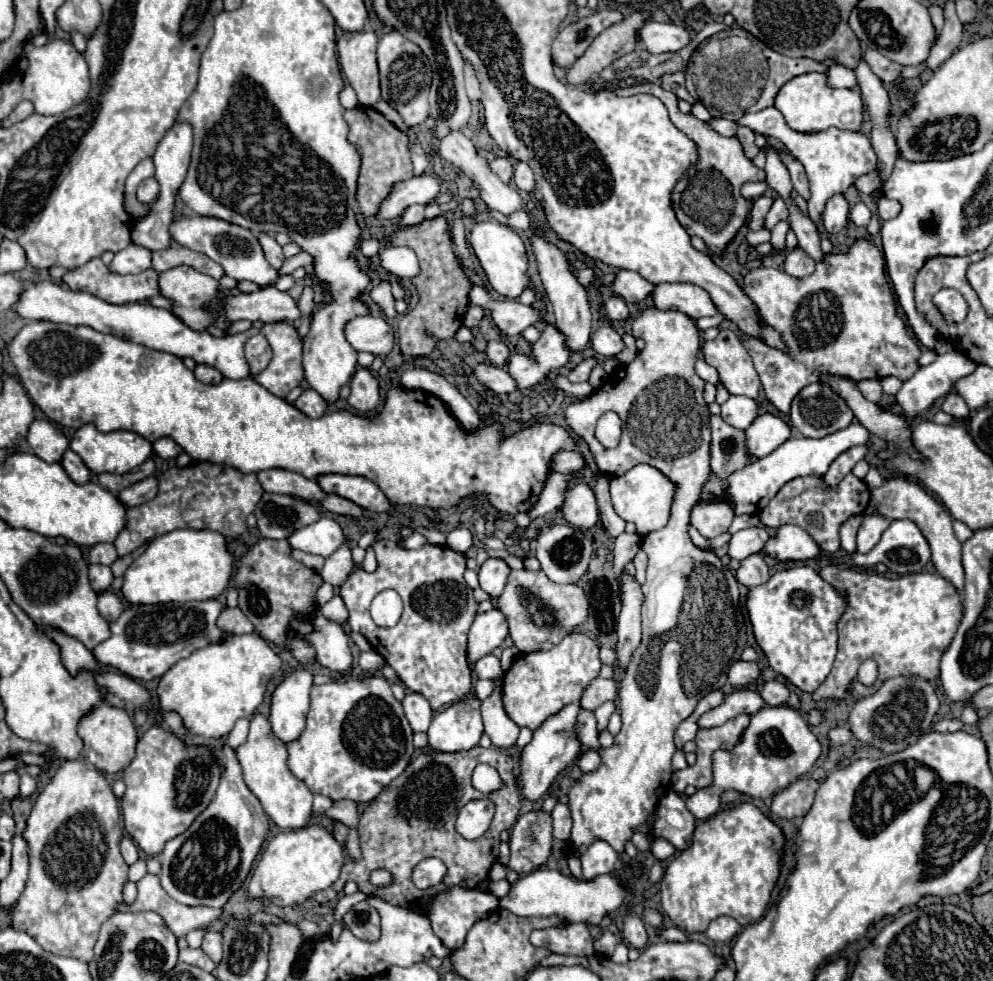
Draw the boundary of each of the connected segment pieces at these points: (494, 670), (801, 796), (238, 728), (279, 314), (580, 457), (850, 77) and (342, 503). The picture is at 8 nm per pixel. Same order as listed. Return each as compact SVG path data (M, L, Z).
M488 654L482 660L478 660L474 664L474 672L478 674L478 678L488 678L488 680L496 680L504 676L504 670L500 668L500 660L494 654Z
M798 778L794 784L784 788L772 798L772 812L784 820L804 816L814 802L814 794L818 790L818 782L812 778Z
M240 718L240 720L234 724L232 732L230 732L228 738L226 738L226 742L228 742L232 748L238 748L238 744L244 744L244 742L246 742L246 736L248 736L248 724L250 724L248 718Z
M274 286L260 288L252 294L228 296L224 312L230 322L236 320L262 320L262 322L294 322L302 318L296 300L288 292L280 292Z
M562 450L562 452L554 454L550 468L554 472L568 474L568 472L574 472L574 470L582 470L584 468L584 460L586 458L584 458L584 454L580 450Z
M830 64L826 70L826 82L830 88L856 88L854 70L842 64Z
M326 494L326 498L320 502L328 512L344 514L344 516L360 516L362 508L358 508L354 502L338 496L338 494Z

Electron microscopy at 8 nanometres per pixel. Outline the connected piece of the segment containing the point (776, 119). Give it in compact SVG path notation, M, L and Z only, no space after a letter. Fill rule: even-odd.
M774 106L764 108L760 112L744 114L738 124L752 128L756 134L762 134L766 138L770 136L770 138L780 140L786 146L786 150L804 164L808 180L810 180L808 214L814 222L820 220L820 214L822 214L828 198L832 198L836 194L844 194L860 176L870 174L876 168L876 154L872 150L868 136L864 136L862 132L842 132L838 128L830 128L826 132L800 134L800 132L794 132L786 124L784 116Z

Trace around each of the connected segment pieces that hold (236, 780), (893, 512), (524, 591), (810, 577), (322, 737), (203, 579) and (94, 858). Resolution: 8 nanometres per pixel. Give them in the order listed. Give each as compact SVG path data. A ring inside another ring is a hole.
M224 744L224 774L214 800L182 834L170 840L158 856L162 864L162 888L180 904L186 906L212 906L222 908L230 896L244 884L256 854L260 852L268 834L268 816L264 814L258 798L246 788L242 768L234 750Z
M892 476L890 480L884 482L884 486L872 490L872 498L870 502L878 508L878 512L886 518L898 520L898 518L906 518L912 520L922 534L926 536L928 544L930 544L930 552L932 552L932 564L938 570L938 574L942 578L946 578L950 584L954 584L954 588L962 594L964 592L964 568L962 568L962 556L960 556L960 548L962 544L958 542L958 538L952 532L952 518L946 512L946 508L942 504L936 502L936 498L932 498L918 482L902 478L902 476Z
M510 570L496 608L506 616L514 646L522 654L552 650L588 618L588 598L578 584L556 584L542 570Z
M796 566L770 576L766 584L748 588L746 610L756 644L768 658L770 668L798 690L812 694L830 674L836 656L836 624L848 602L810 566Z
M384 676L312 686L312 706L308 712L306 730L286 748L290 754L290 770L310 788L312 794L324 794L334 802L354 800L356 804L372 802L396 776L404 772L414 754L412 728L404 716L402 704L394 698Z
M172 530L154 538L124 572L122 596L130 604L166 604L210 600L224 592L232 576L232 554L222 534L212 530Z
M84 758L62 762L48 786L36 798L22 836L30 846L30 876L24 892L10 908L12 928L32 936L46 952L90 962L94 958L100 926L116 914L116 906L122 902L122 888L128 880L128 866L120 856L120 838L124 832L120 828L118 798L104 772Z

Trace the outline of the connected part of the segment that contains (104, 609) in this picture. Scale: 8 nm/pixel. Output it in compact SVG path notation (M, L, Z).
M106 592L98 598L98 612L102 614L104 620L108 622L114 622L118 620L118 616L122 614L124 610L124 604L122 604L122 598L116 594L116 592Z

